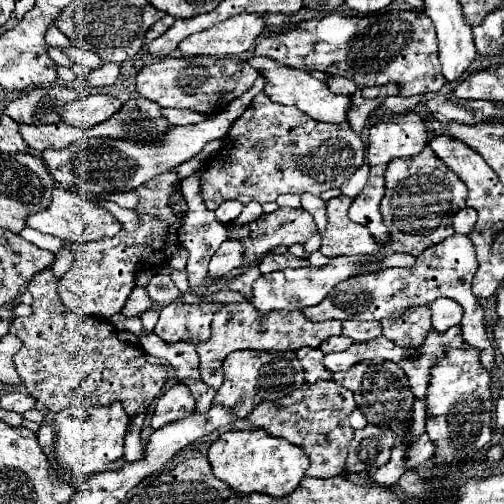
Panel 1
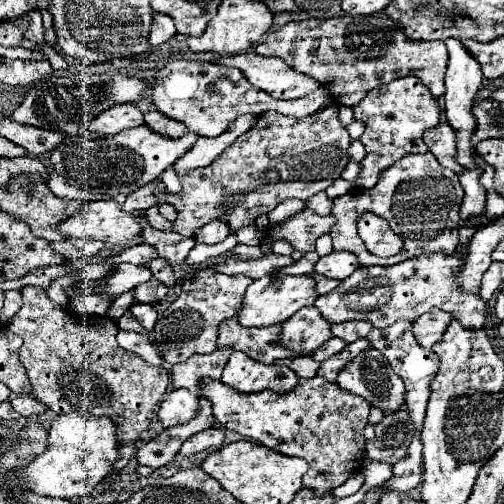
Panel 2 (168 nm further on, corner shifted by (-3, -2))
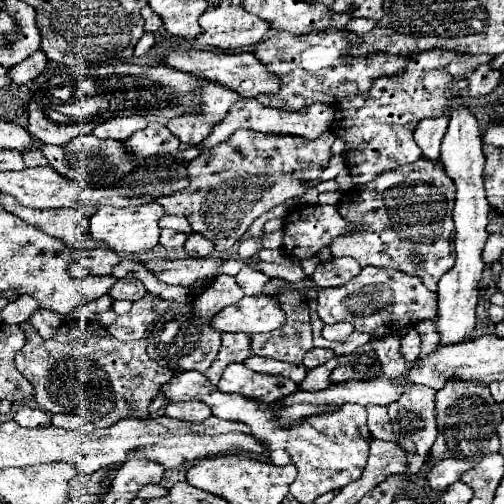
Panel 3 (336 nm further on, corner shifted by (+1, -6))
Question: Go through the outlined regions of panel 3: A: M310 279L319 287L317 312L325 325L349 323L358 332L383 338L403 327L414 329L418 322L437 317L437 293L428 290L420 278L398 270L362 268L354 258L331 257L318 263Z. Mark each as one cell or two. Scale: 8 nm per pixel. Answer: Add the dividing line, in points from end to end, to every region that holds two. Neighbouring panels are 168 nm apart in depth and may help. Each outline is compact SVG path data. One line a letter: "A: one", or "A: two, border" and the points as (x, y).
A: two, border (362, 268), (354, 277), (342, 284), (321, 287), (319, 289)

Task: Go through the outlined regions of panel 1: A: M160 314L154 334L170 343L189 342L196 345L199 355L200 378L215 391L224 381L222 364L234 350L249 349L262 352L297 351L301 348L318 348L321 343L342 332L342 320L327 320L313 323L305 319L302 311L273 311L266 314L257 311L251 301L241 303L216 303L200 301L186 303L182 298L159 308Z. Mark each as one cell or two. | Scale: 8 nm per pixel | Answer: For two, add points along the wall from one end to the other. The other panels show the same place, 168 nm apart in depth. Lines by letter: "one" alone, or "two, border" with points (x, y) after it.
A: two, border (224, 305), (212, 317), (208, 338), (196, 345)

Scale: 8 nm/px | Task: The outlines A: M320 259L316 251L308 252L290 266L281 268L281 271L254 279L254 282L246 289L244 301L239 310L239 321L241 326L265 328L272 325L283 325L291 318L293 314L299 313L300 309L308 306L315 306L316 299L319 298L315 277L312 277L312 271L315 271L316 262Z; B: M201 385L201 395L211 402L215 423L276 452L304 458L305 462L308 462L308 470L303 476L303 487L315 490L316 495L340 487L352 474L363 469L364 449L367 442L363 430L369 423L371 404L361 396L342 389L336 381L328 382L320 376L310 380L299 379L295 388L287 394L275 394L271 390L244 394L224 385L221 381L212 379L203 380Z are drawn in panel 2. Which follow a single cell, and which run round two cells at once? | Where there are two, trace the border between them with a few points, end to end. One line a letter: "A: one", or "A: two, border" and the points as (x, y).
A: two, border (280, 271), (290, 274), (310, 275)
B: one

